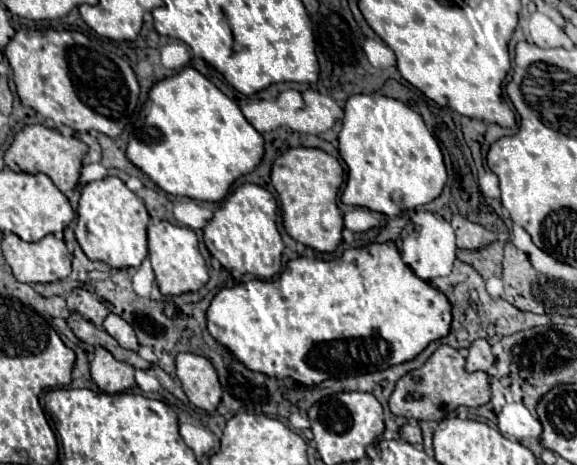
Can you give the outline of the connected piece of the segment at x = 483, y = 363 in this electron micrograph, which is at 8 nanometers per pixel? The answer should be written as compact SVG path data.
M474 340L468 348L468 358L466 358L466 370L476 372L484 370L488 372L494 366L494 354L490 352L490 344L486 340Z

